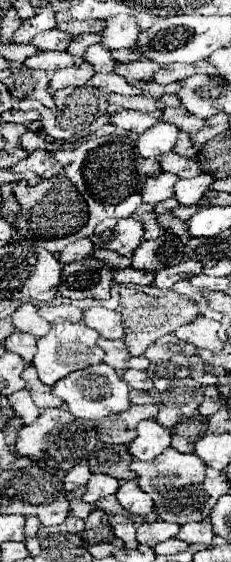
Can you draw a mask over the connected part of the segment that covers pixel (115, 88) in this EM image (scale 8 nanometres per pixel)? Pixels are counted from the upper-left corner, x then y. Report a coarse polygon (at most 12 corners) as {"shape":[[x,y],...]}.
{"shape":[[94,74],[92,84],[104,94],[142,94],[122,76]]}

